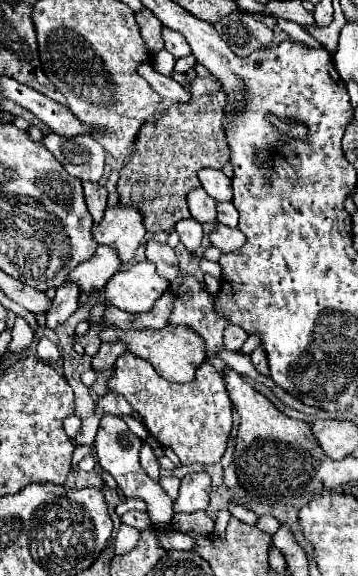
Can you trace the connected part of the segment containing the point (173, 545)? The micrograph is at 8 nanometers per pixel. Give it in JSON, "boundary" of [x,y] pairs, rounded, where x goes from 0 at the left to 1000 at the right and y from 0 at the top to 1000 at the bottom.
{"boundary":[[[464,918],[444,929],[444,943],[455,953],[472,955],[531,955],[542,946],[542,939],[528,929],[511,929],[500,922]]]}

